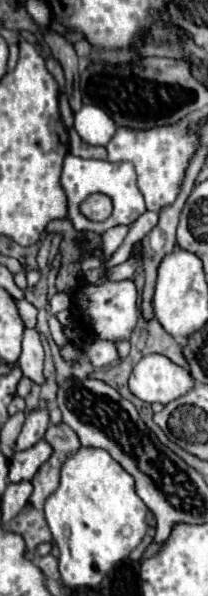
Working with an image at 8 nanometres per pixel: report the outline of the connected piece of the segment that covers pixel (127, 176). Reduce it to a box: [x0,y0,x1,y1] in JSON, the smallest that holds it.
[61,154,145,236]

